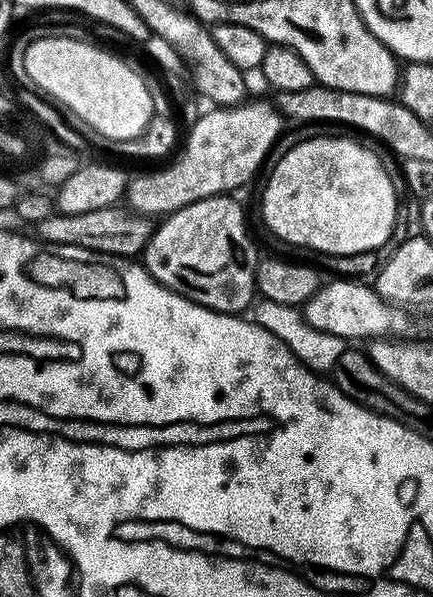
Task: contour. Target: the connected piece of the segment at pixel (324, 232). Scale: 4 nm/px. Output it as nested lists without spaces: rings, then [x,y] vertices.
[[[320,135],[293,147],[289,155],[285,155],[285,159],[281,159],[281,163],[266,175],[263,221],[271,228],[273,236],[288,241],[294,247],[309,249],[314,254],[357,255],[382,250],[382,245],[392,240],[398,199],[374,148],[370,149],[351,137]]]

